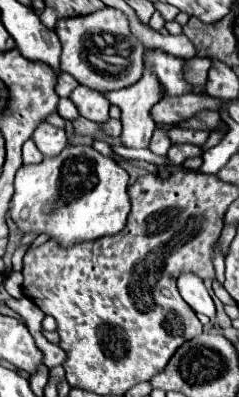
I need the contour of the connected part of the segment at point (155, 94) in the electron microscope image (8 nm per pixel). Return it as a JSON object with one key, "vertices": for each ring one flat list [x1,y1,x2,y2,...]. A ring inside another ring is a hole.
{"vertices":[[145,70,143,78,123,90,103,94,111,104,121,108,121,144,127,148,149,148,155,122,149,116,153,104,161,100,161,88,155,76]]}

